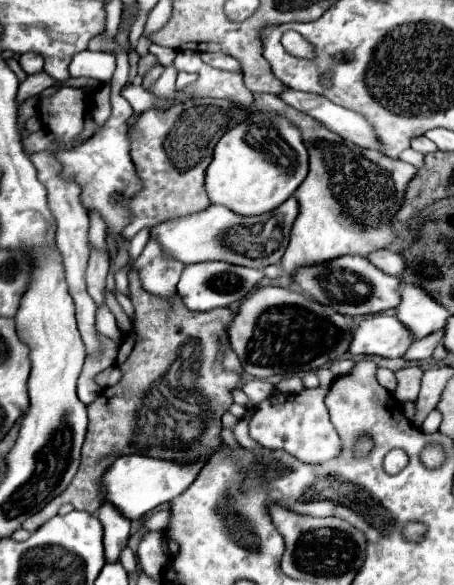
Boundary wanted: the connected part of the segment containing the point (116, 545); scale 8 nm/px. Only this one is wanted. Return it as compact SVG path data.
M103 504L97 512L97 518L103 524L103 544L105 544L105 560L119 562L121 550L127 546L129 540L129 524L127 518L119 518L111 506Z

